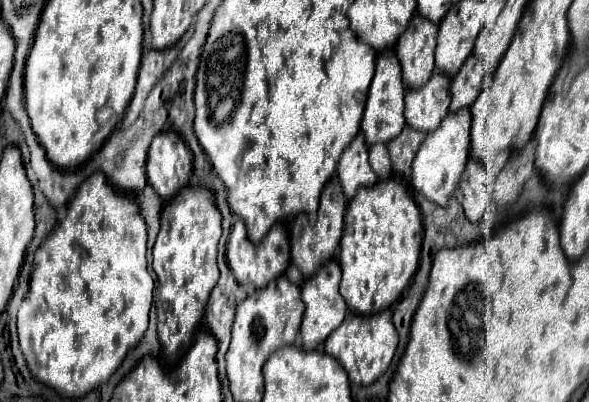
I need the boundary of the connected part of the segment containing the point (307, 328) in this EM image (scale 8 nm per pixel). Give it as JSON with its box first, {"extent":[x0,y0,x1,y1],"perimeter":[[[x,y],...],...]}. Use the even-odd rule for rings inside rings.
{"extent":[300,261,348,351],"perimeter":[[[330,261],[328,265],[324,265],[316,273],[316,277],[310,277],[310,279],[304,281],[302,301],[306,305],[306,311],[304,311],[304,321],[302,321],[302,327],[300,327],[304,351],[318,349],[326,341],[326,337],[340,325],[340,321],[344,321],[348,307],[346,307],[346,301],[338,293],[338,285],[340,285],[340,265],[336,261]]]}

